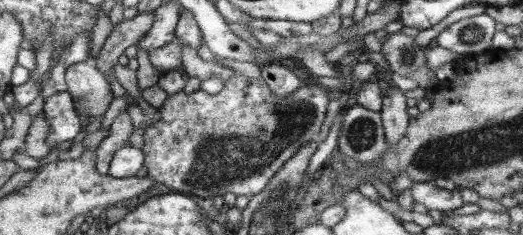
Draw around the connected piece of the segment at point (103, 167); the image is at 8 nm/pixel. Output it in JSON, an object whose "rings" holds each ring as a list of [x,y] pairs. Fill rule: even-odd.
{"rings":[[[127,110],[121,112],[110,125],[110,134],[100,142],[100,146],[96,151],[96,170],[100,174],[106,174],[109,170],[110,161],[114,157],[114,153],[129,145],[128,137],[133,132],[132,117]]]}

